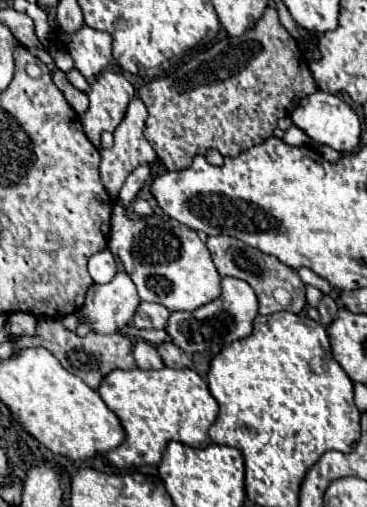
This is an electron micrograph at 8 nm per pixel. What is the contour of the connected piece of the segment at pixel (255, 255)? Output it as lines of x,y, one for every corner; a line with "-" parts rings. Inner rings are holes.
217,235
217,237
209,237
207,239
207,249
211,251
213,263
219,271
221,277
237,277
247,281
259,299
259,313
261,315
271,315
277,311
285,311
289,309
291,313
303,313
303,309
307,307
307,299
305,299
305,283
301,281
301,277
297,275
297,269
291,269
287,265
283,265
279,259
265,255
249,245
245,245
243,241
235,239
235,237
227,237
227,235
-
277,287
283,287
291,293
291,305
289,307
281,307
275,299
273,299
273,291

